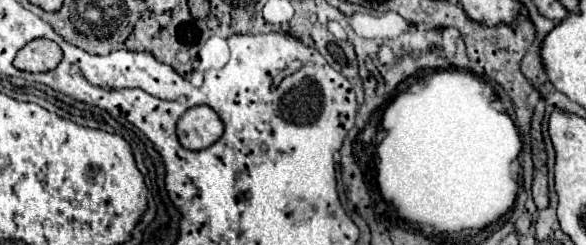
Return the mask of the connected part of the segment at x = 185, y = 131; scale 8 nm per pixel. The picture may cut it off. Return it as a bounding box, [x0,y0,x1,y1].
[177,106,223,150]

